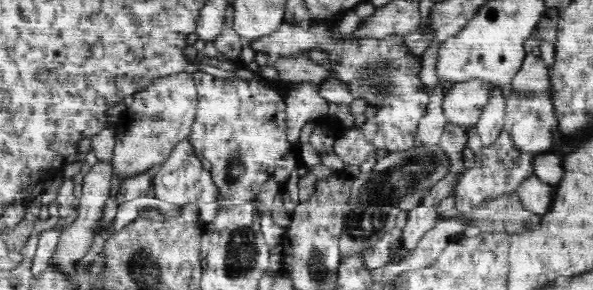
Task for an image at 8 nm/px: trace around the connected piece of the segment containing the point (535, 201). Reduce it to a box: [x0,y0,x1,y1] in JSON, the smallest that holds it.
[517,174,552,213]

